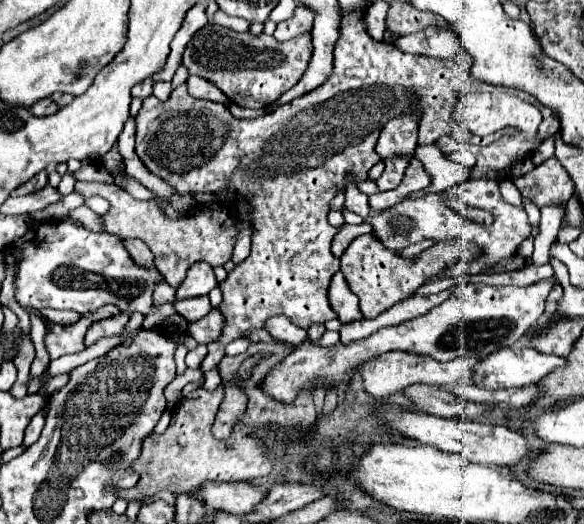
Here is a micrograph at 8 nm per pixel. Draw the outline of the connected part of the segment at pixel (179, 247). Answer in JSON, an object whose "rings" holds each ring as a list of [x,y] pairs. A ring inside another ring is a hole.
{"rings":[[[78,181],[76,191],[84,197],[100,195],[110,203],[110,209],[102,215],[104,231],[116,233],[122,239],[126,237],[138,237],[142,239],[150,251],[154,253],[156,267],[164,273],[168,285],[172,289],[180,287],[180,283],[186,279],[188,269],[192,263],[206,261],[212,267],[224,265],[232,257],[234,247],[234,235],[236,235],[236,215],[230,209],[220,209],[220,203],[204,205],[202,209],[196,209],[192,217],[186,219],[168,219],[154,203],[148,201],[136,201],[132,195],[122,191],[116,185],[110,183],[96,183],[96,181]]]}

